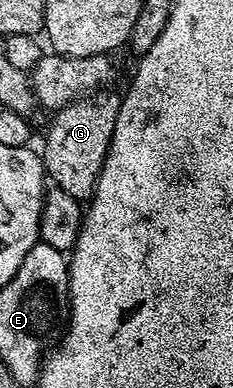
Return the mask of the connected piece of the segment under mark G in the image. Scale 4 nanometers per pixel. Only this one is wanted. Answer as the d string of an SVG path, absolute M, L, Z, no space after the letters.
M100 90L74 104L67 104L58 109L55 116L46 125L47 137L41 147L41 159L50 183L56 188L65 190L74 200L90 201L95 192L97 178L103 169L107 151L113 138L113 126L117 126L120 93L112 90Z

